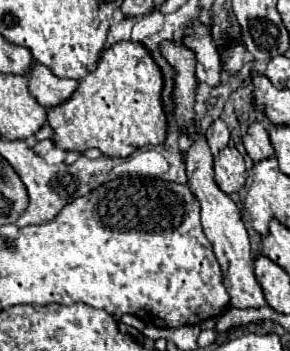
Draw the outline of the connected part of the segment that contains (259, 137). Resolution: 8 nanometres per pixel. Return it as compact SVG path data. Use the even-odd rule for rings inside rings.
M252 123L244 135L244 147L252 161L262 161L268 157L274 157L274 147L268 139L268 131L262 123Z

